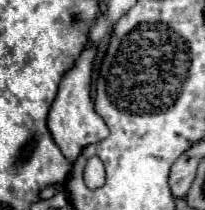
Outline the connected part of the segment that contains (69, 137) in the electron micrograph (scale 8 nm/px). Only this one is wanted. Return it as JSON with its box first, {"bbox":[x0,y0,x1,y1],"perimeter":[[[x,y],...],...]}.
{"bbox":[47,48,109,164],"perimeter":[[[85,48],[79,56],[79,60],[75,62],[75,66],[65,74],[61,86],[59,86],[59,94],[49,110],[49,118],[47,118],[47,126],[49,132],[55,140],[55,144],[59,146],[59,150],[63,152],[65,160],[69,164],[73,164],[77,160],[77,156],[81,154],[81,150],[89,144],[101,142],[109,136],[109,128],[103,122],[103,118],[95,112],[93,108],[93,100],[91,100],[91,62],[93,62],[95,50],[93,48]]]}

